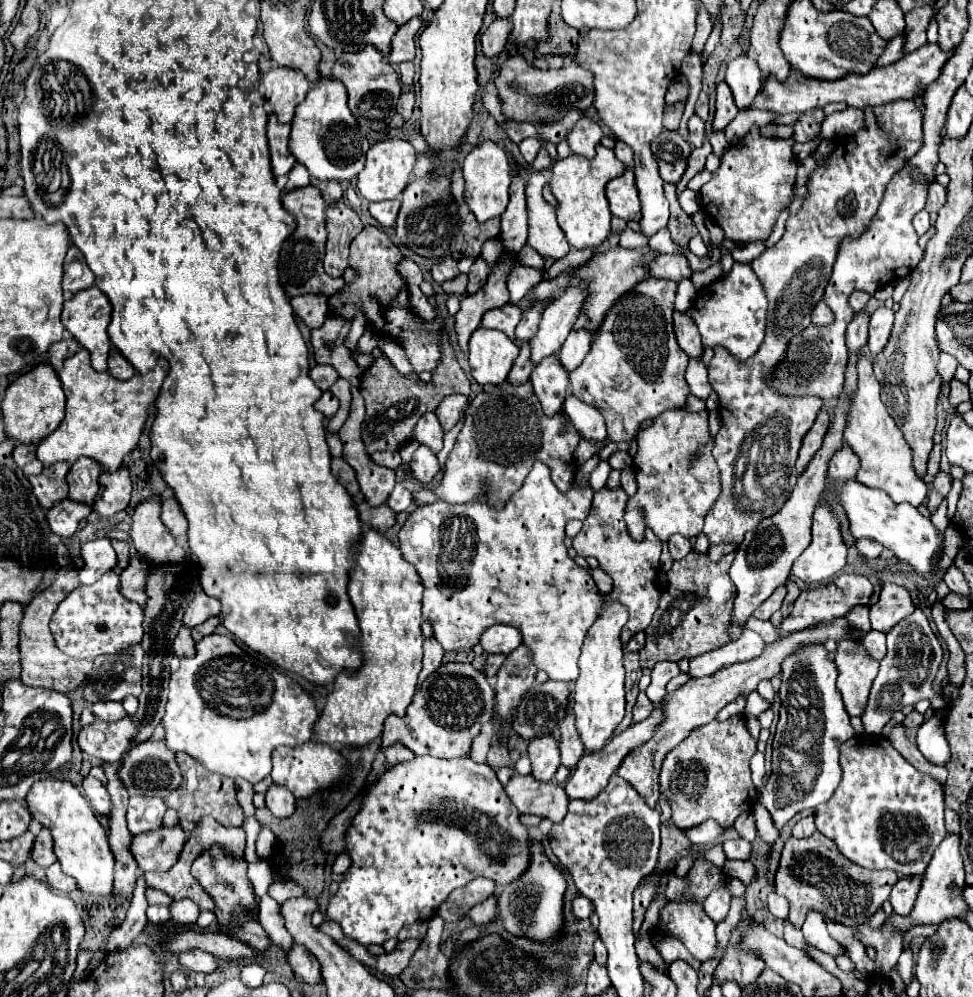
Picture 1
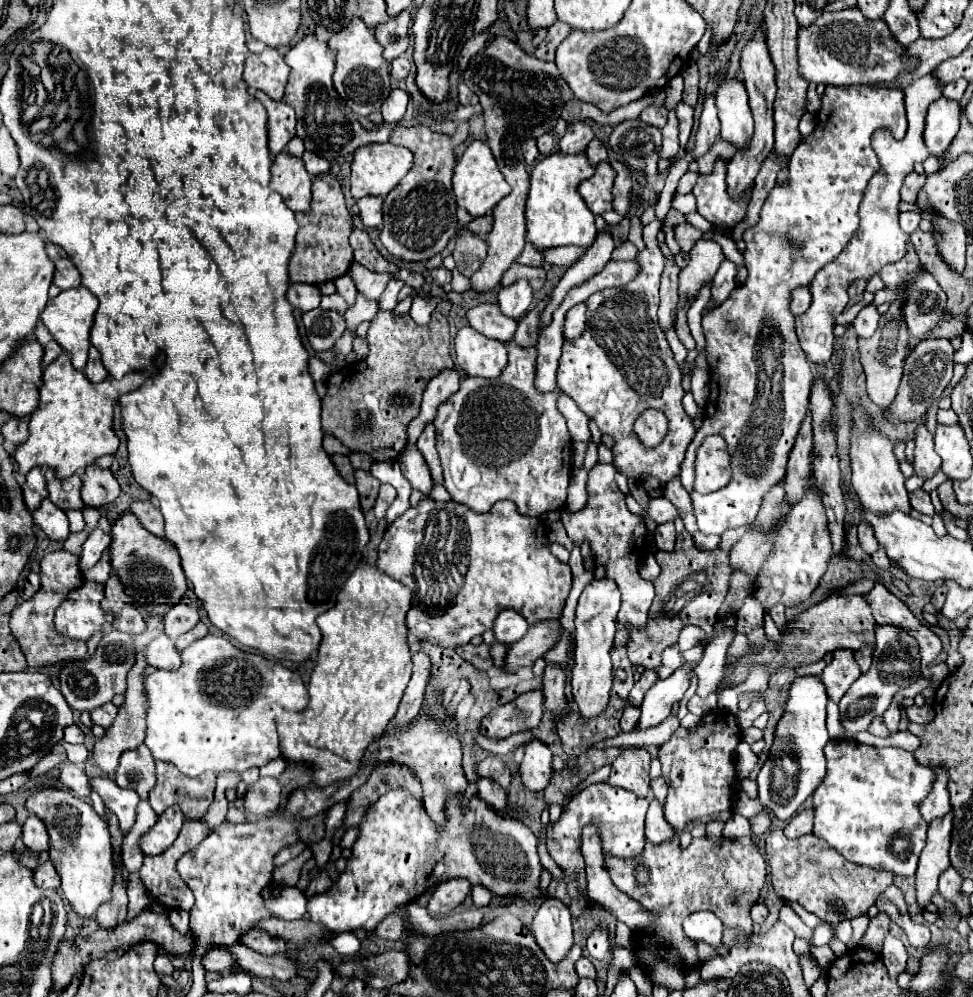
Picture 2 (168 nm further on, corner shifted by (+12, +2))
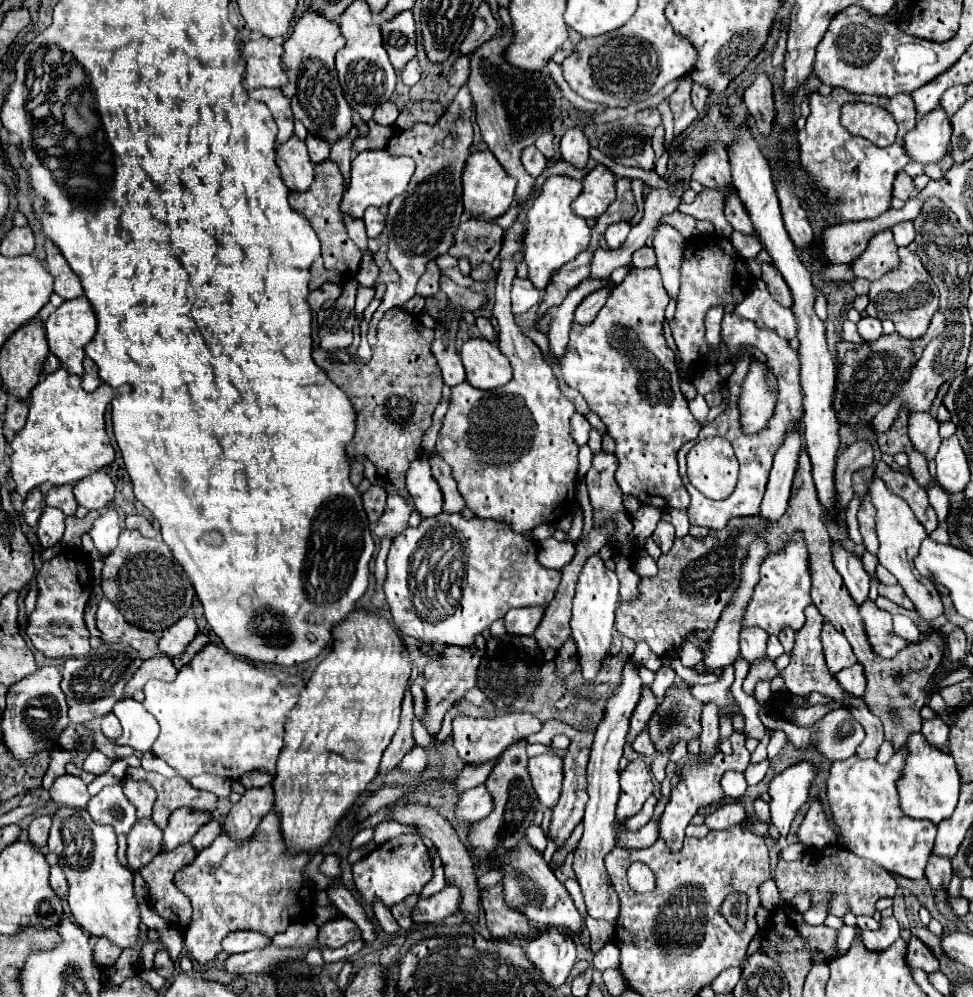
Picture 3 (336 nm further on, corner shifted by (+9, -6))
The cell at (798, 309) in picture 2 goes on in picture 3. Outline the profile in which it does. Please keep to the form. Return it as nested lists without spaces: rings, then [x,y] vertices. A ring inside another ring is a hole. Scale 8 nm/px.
[[[761,264],[761,280],[765,282],[769,294],[785,308],[791,308],[793,300],[791,300],[791,292],[783,280],[783,276],[771,266],[771,264]]]

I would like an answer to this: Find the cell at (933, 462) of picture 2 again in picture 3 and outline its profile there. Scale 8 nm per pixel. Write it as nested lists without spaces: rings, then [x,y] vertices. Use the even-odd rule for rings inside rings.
[[[913,412],[909,416],[909,438],[913,442],[913,446],[923,452],[927,456],[927,460],[933,460],[939,444],[941,444],[941,436],[939,436],[939,422],[929,414],[929,412]]]

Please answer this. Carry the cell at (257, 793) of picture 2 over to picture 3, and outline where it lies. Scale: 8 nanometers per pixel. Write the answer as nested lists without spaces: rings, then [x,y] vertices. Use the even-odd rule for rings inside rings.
[[[261,786],[247,790],[237,804],[229,810],[223,828],[235,840],[247,840],[253,836],[255,828],[259,826],[261,818],[273,810],[273,788]]]

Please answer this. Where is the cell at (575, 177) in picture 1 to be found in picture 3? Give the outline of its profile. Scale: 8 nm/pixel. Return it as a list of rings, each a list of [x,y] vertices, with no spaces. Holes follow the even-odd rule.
[[[551,176],[527,212],[527,234],[523,254],[529,266],[529,278],[539,290],[547,288],[551,276],[589,246],[591,228],[581,216],[573,214],[571,210],[571,202],[575,200],[575,196],[579,196],[581,188],[581,180],[573,180],[567,176]]]

